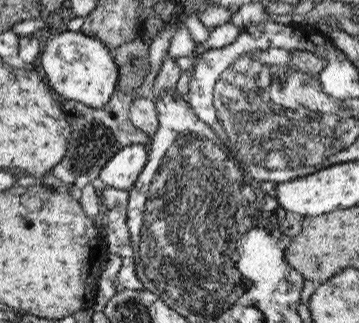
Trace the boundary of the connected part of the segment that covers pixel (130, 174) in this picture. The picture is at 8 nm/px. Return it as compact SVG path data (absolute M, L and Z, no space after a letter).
M143 144L126 145L106 161L98 177L105 186L128 191L138 177L146 156Z

